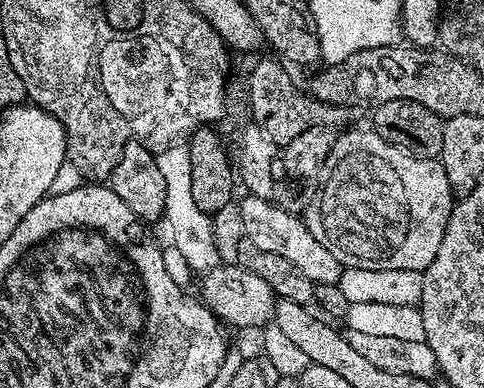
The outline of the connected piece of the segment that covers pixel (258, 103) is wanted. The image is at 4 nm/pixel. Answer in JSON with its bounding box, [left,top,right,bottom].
[246,57,352,148]

